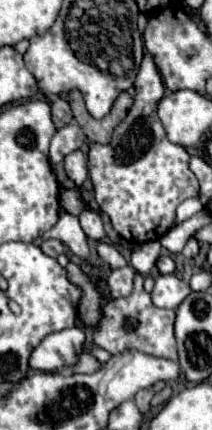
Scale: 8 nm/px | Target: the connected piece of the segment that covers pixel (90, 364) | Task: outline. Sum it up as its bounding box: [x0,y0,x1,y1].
[68,354,100,374]

